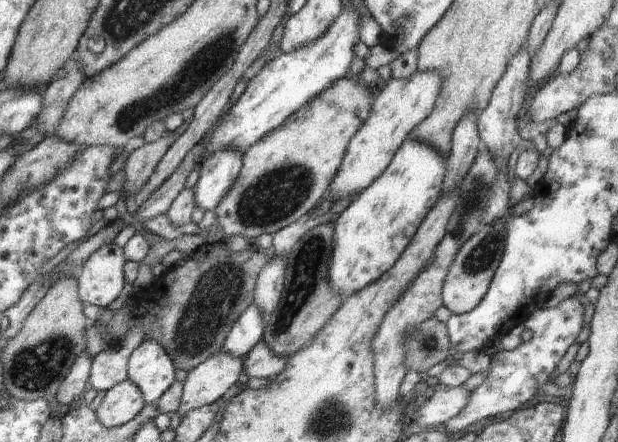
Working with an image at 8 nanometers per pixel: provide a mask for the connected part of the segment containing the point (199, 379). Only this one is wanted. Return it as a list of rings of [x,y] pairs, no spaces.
[[[224,352],[210,356],[187,372],[182,399],[175,413],[183,418],[189,411],[218,401],[244,377],[242,359]]]

